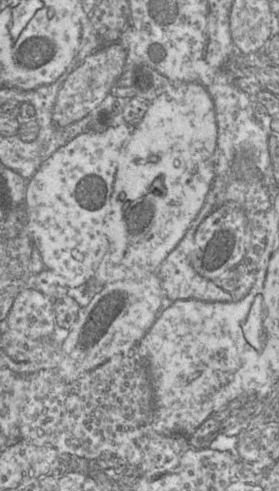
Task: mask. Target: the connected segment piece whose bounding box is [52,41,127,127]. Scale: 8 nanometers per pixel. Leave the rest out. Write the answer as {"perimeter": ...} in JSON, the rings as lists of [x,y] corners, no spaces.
{"perimeter":[[[114,41],[88,55],[67,77],[59,89],[53,108],[52,119],[59,127],[65,127],[93,111],[110,93],[126,63],[127,51]]]}

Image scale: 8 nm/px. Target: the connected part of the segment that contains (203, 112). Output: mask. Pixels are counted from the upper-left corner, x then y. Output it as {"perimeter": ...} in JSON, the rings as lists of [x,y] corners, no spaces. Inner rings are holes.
{"perimeter":[[[172,82],[165,92],[149,102],[141,121],[133,126],[133,135],[121,145],[115,173],[105,233],[109,249],[101,260],[88,287],[104,285],[132,277],[157,273],[169,253],[178,245],[201,210],[214,180],[213,155],[216,149],[217,122],[214,102],[198,82]]]}

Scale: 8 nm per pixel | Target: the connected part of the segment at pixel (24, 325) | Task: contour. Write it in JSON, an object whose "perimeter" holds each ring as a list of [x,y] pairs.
{"perimeter":[[[32,288],[21,290],[14,298],[7,315],[8,329],[19,331],[30,339],[50,338],[55,329],[54,300]]]}

